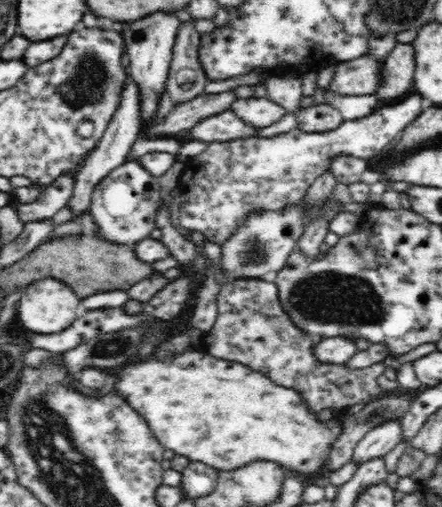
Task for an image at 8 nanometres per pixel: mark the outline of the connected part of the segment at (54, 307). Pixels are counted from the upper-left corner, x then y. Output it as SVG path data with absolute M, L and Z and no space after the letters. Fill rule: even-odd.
M49 277L36 280L25 287L16 311L21 324L30 331L39 334L55 334L73 324L79 304L80 298L77 298L76 292L69 285Z

